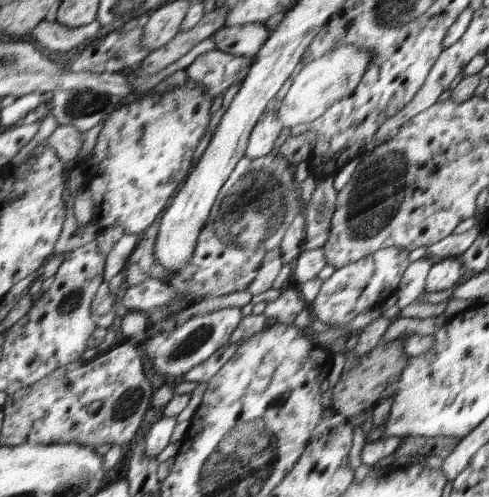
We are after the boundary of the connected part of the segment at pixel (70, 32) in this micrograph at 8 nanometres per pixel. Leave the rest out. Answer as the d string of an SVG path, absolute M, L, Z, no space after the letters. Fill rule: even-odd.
M51 17L48 21L41 21L39 27L35 29L32 35L36 35L38 39L38 46L46 47L50 51L60 51L62 55L68 51L78 47L80 43L91 43L97 39L98 31L100 31L100 24L94 20L88 25L82 27L66 27L56 23Z

